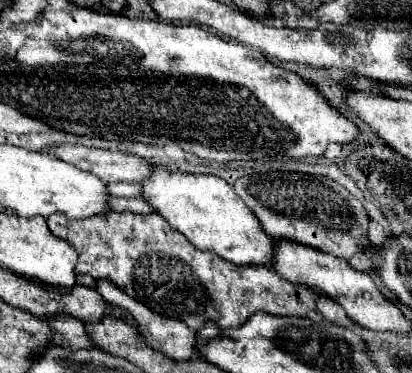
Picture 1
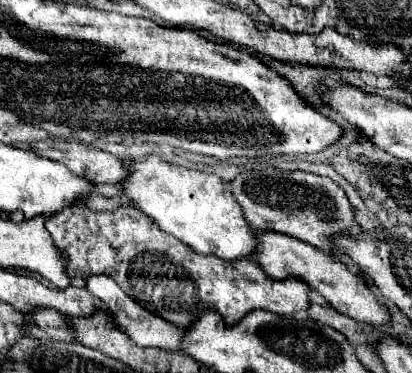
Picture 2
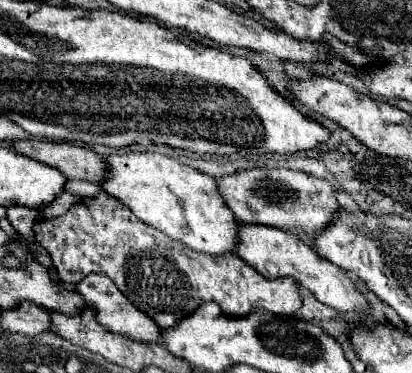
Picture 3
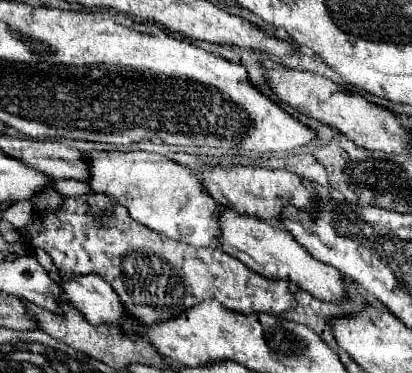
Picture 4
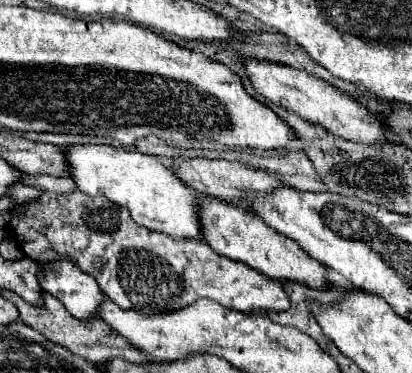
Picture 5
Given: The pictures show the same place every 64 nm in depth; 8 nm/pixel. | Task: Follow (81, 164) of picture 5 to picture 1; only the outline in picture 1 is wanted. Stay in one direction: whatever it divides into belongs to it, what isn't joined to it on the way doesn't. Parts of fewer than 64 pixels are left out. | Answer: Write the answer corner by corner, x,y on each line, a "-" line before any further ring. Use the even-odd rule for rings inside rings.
154,166
150,178
140,182
142,198
160,214
170,228
176,228
190,244
202,252
214,252
232,264
262,264
268,266
272,258
274,238
262,232
260,222
252,210
240,200
226,180
212,174
188,174
170,172
162,166

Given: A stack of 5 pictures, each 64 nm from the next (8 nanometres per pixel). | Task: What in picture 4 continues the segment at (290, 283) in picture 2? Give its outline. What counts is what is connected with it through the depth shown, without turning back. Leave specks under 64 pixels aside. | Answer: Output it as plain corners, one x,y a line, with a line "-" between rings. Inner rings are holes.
84,194
80,198
68,196
64,198
62,206
58,206
58,210
44,210
44,214
34,214
32,222
18,232
26,246
34,250
40,248
46,254
50,254
56,268
60,270
60,276
96,274
108,280
114,292
120,296
120,302
124,302
124,308
130,314
138,316
140,320
150,320
150,322
168,320
204,300
218,300
222,306
244,314
248,312
282,314
296,306
286,280
268,280
218,248
192,248
190,244
180,244
176,240
170,240
134,222
122,204
114,202
110,196
104,194

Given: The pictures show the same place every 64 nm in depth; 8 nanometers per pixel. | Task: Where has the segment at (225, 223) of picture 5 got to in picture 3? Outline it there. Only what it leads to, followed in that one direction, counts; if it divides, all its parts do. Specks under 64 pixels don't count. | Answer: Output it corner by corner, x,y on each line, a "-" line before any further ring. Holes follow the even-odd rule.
240,224
240,244
236,244
236,252
244,262
264,274
268,280
276,278
294,278
300,286
308,288
322,304
332,306
340,312
346,310
364,310
366,300
350,282
346,272
342,272
332,262
320,258
304,240
294,236
288,230
268,228
268,226
254,226
254,224

